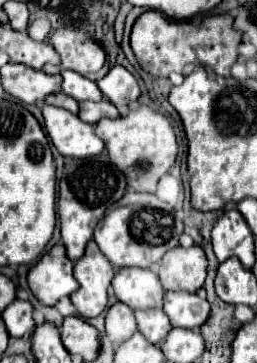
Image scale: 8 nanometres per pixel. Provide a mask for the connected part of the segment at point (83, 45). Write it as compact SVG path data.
M60 26L52 30L48 40L54 50L60 54L62 62L58 66L46 64L42 70L46 74L58 74L62 70L74 70L88 80L100 80L108 70L110 62L100 42L96 42L88 32L72 28L72 26Z

